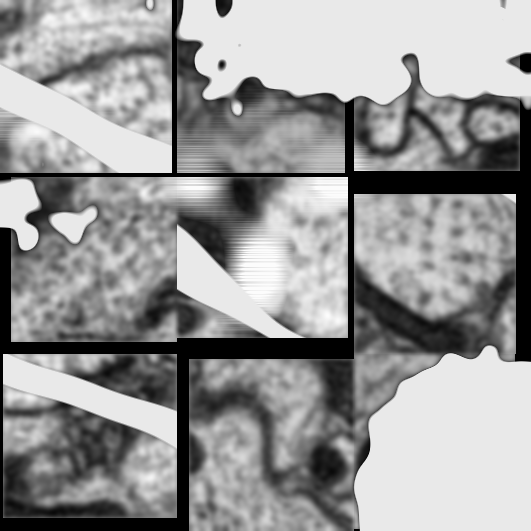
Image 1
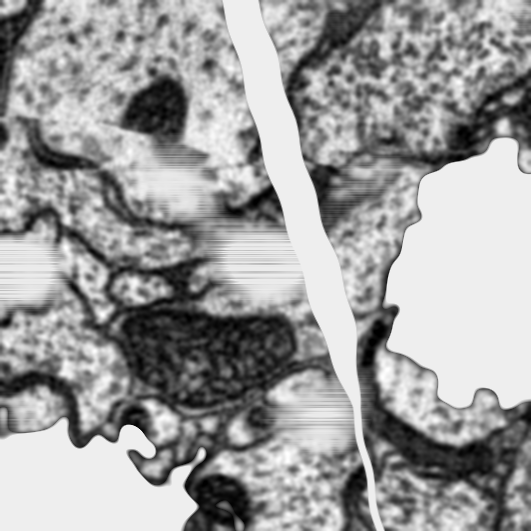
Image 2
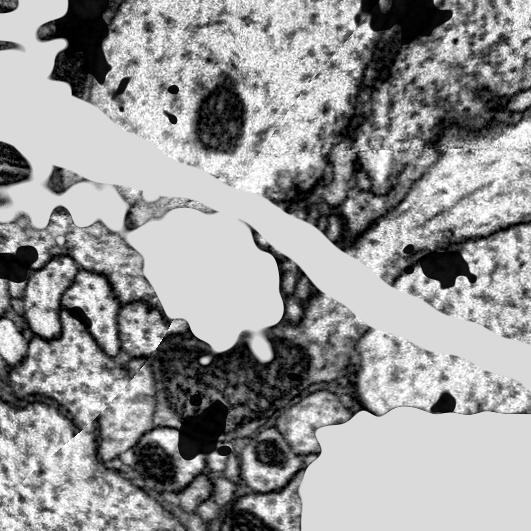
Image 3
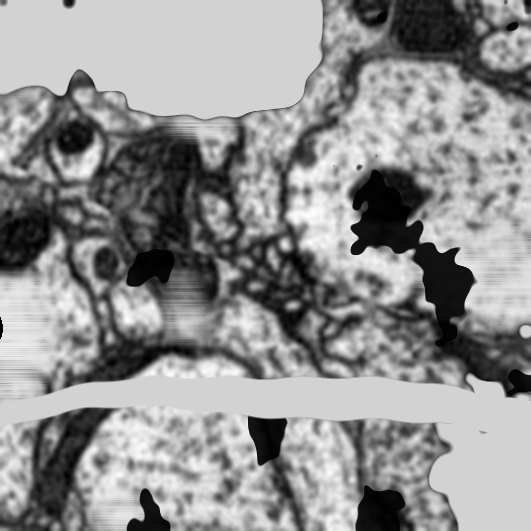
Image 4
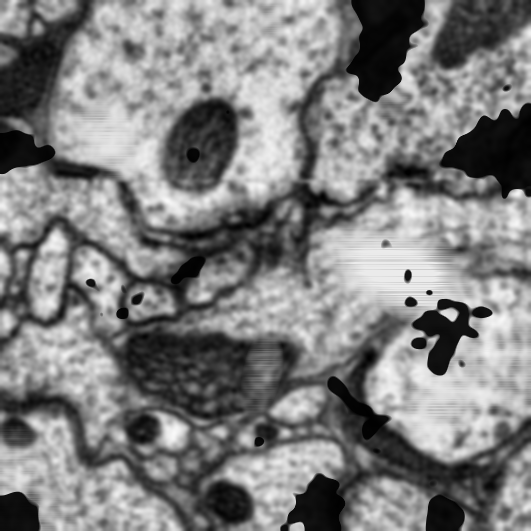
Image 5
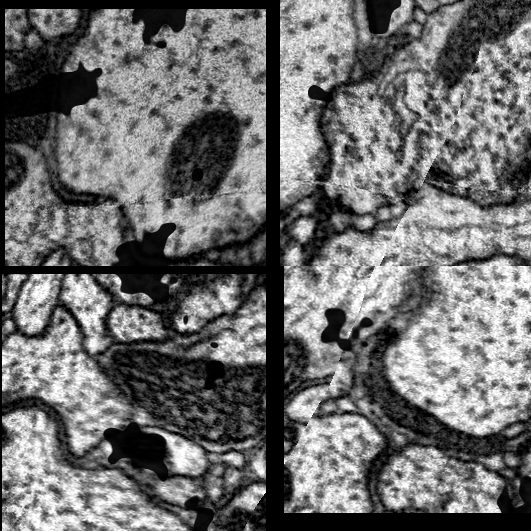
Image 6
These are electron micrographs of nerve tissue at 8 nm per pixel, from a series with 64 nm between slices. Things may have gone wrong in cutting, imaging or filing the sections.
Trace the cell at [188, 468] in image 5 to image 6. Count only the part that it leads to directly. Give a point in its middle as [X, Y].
[214, 482]

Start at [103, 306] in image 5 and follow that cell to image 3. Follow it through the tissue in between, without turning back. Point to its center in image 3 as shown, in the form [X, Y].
[92, 298]

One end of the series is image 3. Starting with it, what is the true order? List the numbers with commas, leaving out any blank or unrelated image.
3, 4, 1, 2, 6, 5

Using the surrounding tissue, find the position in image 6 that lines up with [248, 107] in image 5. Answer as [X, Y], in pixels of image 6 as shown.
[250, 118]

